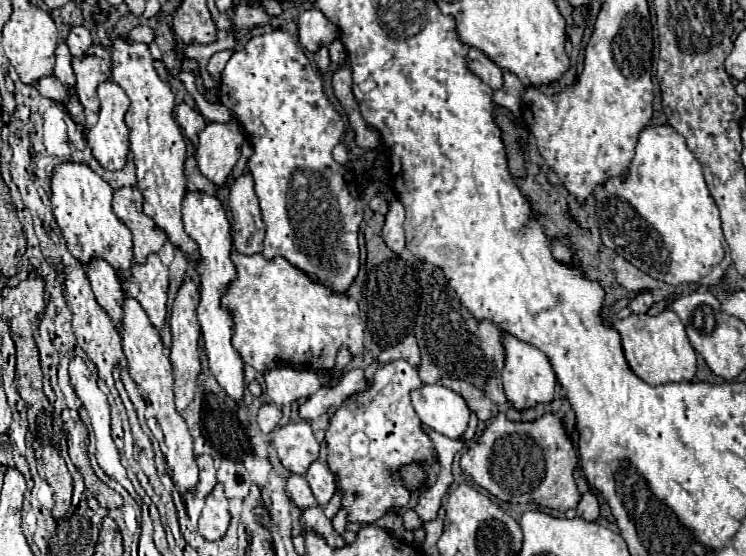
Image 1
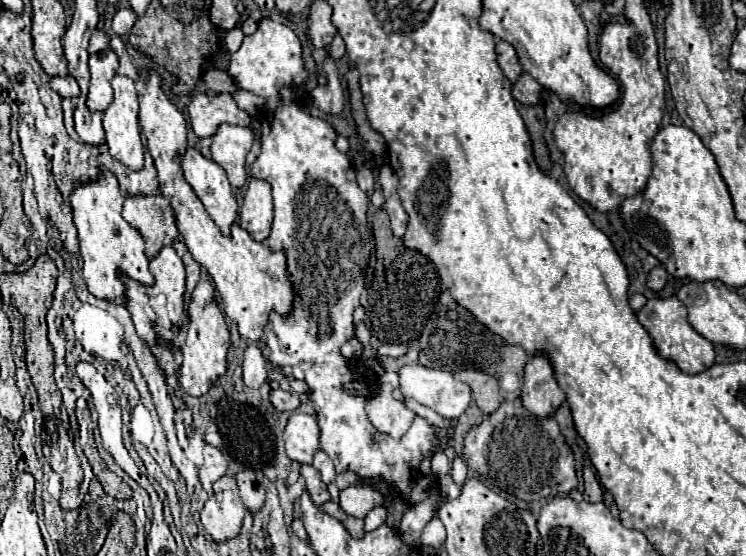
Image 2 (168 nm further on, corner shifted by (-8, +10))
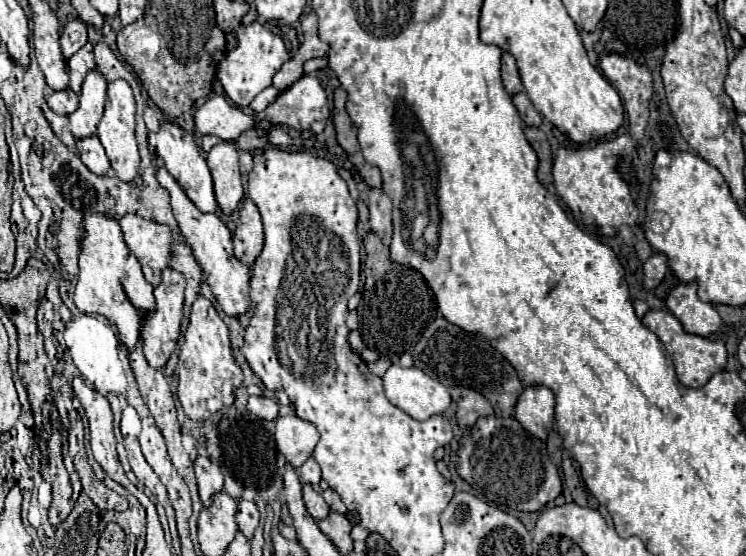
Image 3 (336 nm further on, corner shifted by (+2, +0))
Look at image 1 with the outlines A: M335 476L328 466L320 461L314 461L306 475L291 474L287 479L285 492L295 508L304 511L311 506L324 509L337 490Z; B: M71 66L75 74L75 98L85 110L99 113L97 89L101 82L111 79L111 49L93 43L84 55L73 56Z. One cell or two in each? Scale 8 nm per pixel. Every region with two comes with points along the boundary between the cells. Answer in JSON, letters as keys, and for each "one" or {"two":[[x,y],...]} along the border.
{"A":{"two":[[305,475],[311,490],[317,505]]},"B":"one"}

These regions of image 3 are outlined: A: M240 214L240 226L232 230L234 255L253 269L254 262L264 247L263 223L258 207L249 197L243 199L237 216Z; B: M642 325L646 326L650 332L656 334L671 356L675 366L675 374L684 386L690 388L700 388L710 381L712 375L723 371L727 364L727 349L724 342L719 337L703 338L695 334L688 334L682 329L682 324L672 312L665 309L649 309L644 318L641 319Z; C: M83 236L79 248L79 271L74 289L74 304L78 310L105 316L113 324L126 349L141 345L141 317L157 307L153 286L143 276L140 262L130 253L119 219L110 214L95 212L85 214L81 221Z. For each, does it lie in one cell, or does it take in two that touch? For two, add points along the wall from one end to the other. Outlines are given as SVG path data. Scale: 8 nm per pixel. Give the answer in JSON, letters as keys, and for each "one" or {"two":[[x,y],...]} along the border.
{"A":"one","B":"one","C":"one"}

